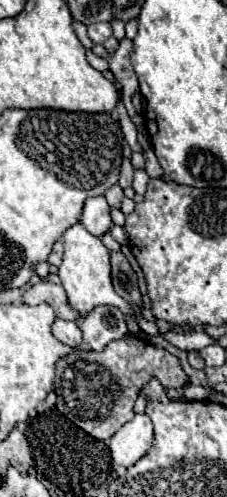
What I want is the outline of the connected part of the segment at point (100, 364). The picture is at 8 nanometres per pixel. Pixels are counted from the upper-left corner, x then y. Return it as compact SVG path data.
M128 334L112 340L102 352L82 350L56 362L56 408L90 436L108 440L134 418L134 402L150 378L158 378L166 388L184 386L188 380L176 356Z

